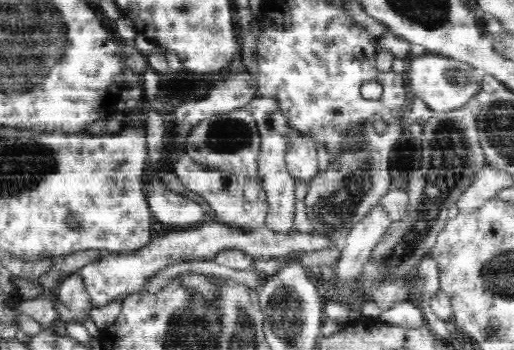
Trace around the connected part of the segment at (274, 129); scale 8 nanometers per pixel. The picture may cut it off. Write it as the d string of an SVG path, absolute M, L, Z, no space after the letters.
M256 95L247 106L254 117L256 128L260 132L260 151L258 157L258 183L267 195L269 210L265 225L276 233L288 234L293 232L294 223L294 198L296 196L294 185L297 182L287 171L286 151L291 134L297 134L289 123L288 116L281 111L278 101L274 97Z

